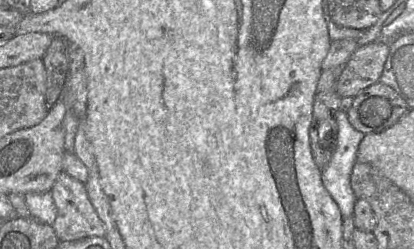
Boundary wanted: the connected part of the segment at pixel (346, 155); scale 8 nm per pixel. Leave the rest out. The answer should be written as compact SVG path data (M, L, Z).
M337 111L335 121L336 147L328 165L321 170L321 178L325 189L337 204L342 219L346 219L353 217L357 201L351 188L350 176L356 163L359 144L365 134L350 125L347 113Z

